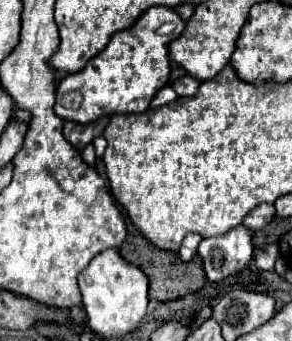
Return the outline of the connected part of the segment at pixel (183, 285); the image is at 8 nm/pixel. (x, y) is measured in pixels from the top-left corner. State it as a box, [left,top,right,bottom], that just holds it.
[119,222,207,302]

